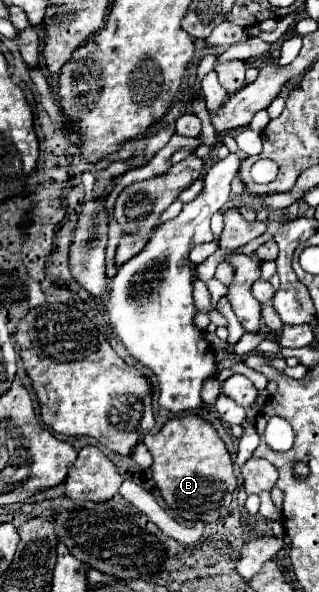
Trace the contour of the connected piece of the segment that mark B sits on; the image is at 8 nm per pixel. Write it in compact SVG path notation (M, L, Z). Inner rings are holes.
M197 414L177 416L165 422L161 432L145 434L143 440L153 456L153 480L165 504L183 520L215 522L231 504L237 478L231 456L215 428Z

